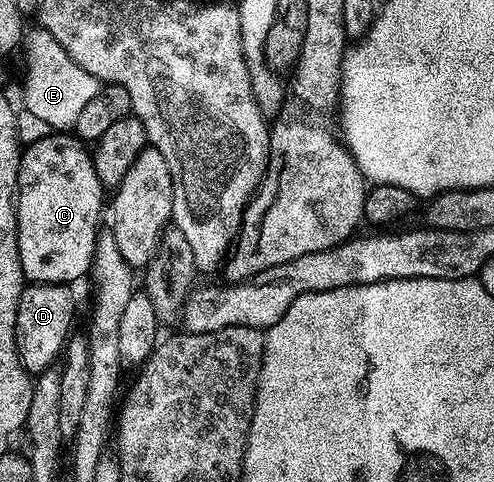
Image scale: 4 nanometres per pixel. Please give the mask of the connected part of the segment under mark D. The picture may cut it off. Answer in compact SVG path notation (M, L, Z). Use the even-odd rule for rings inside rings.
M45 281L25 284L18 299L16 316L16 350L25 371L39 375L53 364L52 361L65 350L66 342L73 332L72 320L76 317L76 297L67 284L55 285Z

